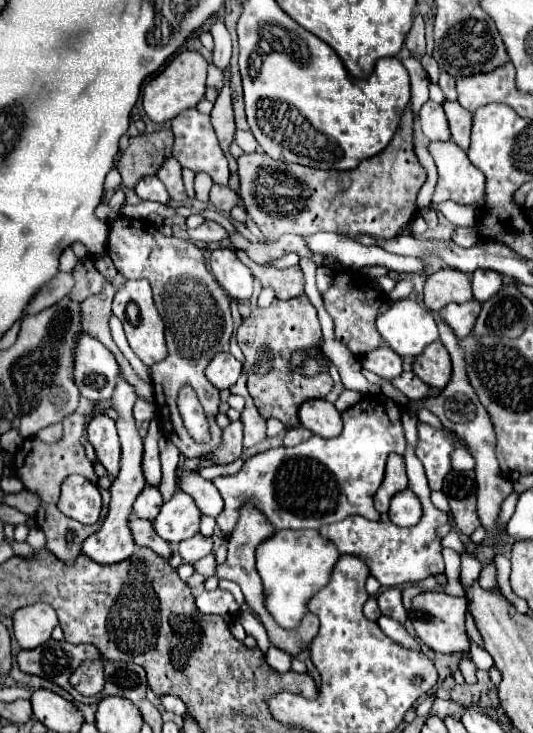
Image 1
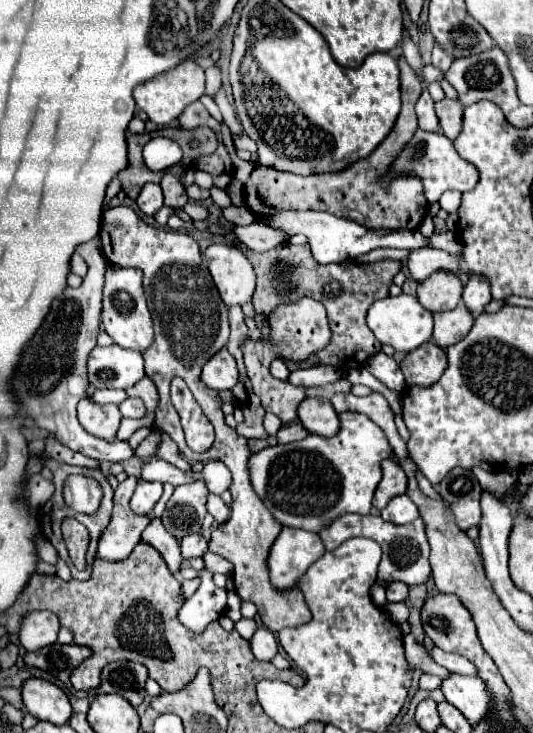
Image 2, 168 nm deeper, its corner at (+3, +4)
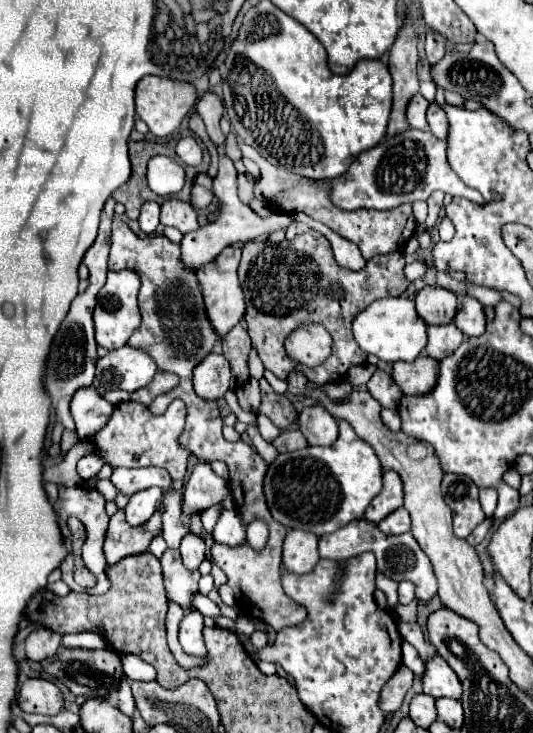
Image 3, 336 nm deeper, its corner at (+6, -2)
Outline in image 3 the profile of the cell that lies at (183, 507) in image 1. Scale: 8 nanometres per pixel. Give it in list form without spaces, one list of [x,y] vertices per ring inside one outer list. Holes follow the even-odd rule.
[[[197,462],[185,486],[183,500],[183,522],[189,524],[191,516],[207,510],[213,504],[219,504],[229,494],[229,484],[217,476],[207,462]]]

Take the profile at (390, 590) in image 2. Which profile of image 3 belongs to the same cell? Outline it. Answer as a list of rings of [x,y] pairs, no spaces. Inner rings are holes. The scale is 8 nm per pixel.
[[[405,580],[405,582],[399,584],[399,602],[409,604],[411,600],[415,600],[415,584]]]

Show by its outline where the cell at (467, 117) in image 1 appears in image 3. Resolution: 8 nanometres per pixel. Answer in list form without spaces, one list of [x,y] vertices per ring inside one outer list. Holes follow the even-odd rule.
[[[429,104],[429,108],[427,108],[427,124],[429,124],[429,130],[431,130],[437,138],[441,138],[441,140],[447,138],[449,122],[447,122],[447,116],[445,116],[445,112],[441,110],[441,106]]]

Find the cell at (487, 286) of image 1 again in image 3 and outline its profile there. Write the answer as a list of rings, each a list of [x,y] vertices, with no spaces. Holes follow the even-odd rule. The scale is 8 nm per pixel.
[[[463,296],[459,302],[459,310],[453,318],[453,324],[465,334],[465,336],[481,336],[485,332],[485,314],[481,302],[477,302],[471,296]]]

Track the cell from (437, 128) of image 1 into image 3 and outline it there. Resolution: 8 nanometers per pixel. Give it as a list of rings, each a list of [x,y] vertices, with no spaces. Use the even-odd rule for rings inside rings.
[[[415,94],[409,100],[409,104],[407,104],[407,122],[409,122],[411,128],[419,128],[419,130],[427,128],[427,120],[425,120],[427,106],[429,106],[429,102],[421,94]]]

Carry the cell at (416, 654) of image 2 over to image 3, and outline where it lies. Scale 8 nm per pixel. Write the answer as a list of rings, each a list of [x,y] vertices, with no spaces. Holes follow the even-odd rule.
[[[401,666],[395,676],[383,686],[381,696],[379,696],[379,708],[391,716],[393,712],[397,712],[403,704],[403,698],[407,694],[407,690],[411,688],[413,682],[413,672],[407,666]]]

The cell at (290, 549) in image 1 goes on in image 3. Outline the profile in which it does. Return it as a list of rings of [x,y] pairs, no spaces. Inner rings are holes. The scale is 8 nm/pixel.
[[[289,530],[283,544],[283,566],[295,574],[307,574],[317,562],[317,536],[305,530]]]

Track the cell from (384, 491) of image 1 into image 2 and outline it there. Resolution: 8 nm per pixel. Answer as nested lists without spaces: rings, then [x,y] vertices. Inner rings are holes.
[[[386,458],[382,462],[382,480],[374,492],[374,508],[382,510],[394,496],[404,494],[408,488],[408,478],[402,466],[394,458]]]

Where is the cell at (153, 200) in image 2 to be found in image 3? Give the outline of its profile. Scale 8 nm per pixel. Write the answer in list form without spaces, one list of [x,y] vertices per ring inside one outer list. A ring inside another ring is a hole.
[[[147,202],[147,204],[141,208],[139,226],[141,226],[143,234],[153,234],[153,232],[155,232],[155,228],[159,226],[159,204]]]

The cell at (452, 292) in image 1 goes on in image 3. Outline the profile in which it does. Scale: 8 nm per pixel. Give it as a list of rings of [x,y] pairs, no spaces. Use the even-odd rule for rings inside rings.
[[[425,286],[415,296],[415,306],[425,324],[449,324],[457,312],[457,296],[439,286]]]

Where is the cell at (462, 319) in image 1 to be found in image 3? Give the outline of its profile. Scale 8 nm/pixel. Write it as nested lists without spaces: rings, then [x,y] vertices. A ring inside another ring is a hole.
[[[455,324],[429,326],[427,334],[429,342],[425,346],[425,354],[435,360],[443,360],[445,356],[449,356],[449,352],[455,352],[463,340],[463,332],[459,332]]]

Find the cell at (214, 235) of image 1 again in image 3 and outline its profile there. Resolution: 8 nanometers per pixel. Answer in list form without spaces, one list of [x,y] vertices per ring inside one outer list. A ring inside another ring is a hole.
[[[307,230],[297,234],[293,240],[283,240],[279,244],[253,240],[243,246],[243,258],[239,264],[239,280],[245,294],[245,322],[251,336],[253,348],[257,350],[263,366],[271,370],[277,378],[285,376],[295,368],[295,362],[287,356],[281,340],[269,340],[269,324],[321,324],[329,330],[333,338],[333,354],[317,368],[301,366],[305,376],[317,384],[329,384],[345,378],[347,370],[357,364],[365,364],[367,354],[357,348],[353,340],[351,322],[377,298],[401,296],[409,280],[403,274],[405,258],[401,252],[375,256],[359,272],[351,272],[339,266],[333,258],[329,240],[315,232]]]

